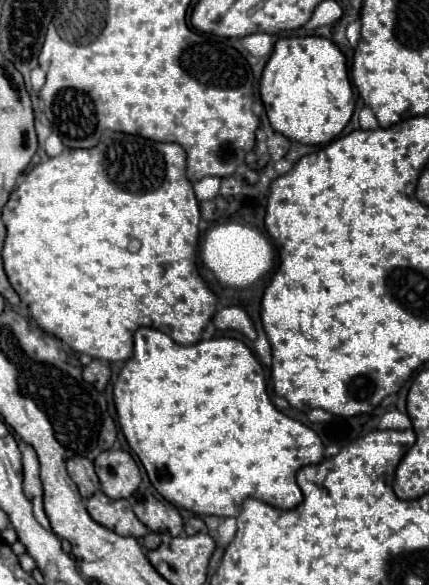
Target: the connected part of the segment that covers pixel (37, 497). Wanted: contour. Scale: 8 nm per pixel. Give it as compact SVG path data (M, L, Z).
M29 444L23 446L23 490L25 490L27 498L31 498L33 514L37 518L37 522L41 526L49 528L49 520L43 512L43 488L41 488L41 480L39 480L39 460L37 460L33 446L29 446Z

